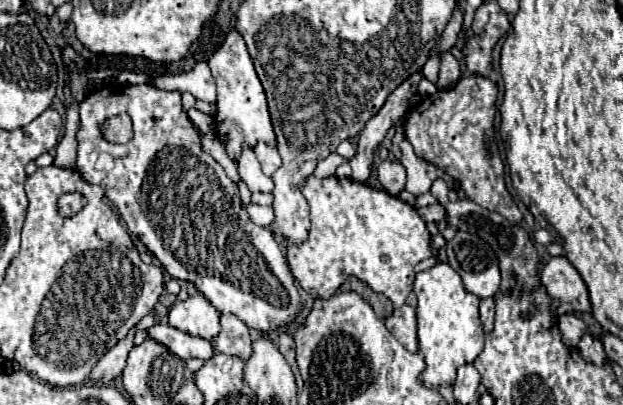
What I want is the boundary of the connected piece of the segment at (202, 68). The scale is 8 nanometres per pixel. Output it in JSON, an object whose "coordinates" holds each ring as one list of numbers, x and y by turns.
{"coordinates":[[205,61,197,63,191,71,179,73,179,75,163,75,155,79,155,85,163,91,189,91,195,99,207,101,207,103,217,103,217,93,215,93,215,81,211,77,211,71]]}

